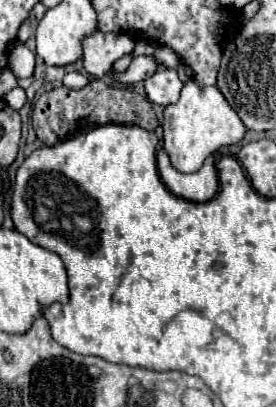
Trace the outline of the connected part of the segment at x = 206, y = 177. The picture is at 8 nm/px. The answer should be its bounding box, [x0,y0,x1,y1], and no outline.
[157,148,220,202]

